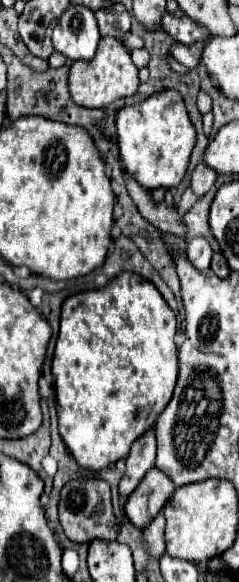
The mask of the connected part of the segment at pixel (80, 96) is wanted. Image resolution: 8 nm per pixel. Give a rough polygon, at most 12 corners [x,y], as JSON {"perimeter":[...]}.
{"perimeter":[[115,37],[73,61],[69,93],[81,107],[135,95],[139,69]]}

